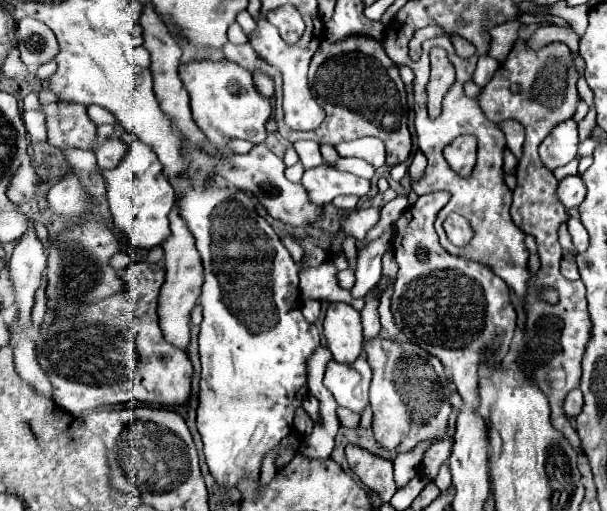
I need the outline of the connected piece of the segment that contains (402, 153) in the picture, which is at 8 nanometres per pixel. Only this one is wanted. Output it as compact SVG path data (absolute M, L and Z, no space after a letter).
M350 36L344 42L330 44L322 42L316 54L312 56L312 64L308 70L308 80L312 94L316 96L318 104L326 110L324 122L312 130L312 132L294 132L286 128L286 124L280 124L278 118L282 118L282 96L280 96L280 86L282 78L278 70L266 66L266 64L254 64L248 66L248 72L262 70L274 80L276 88L276 122L278 122L278 132L282 138L288 142L298 142L298 140L314 140L318 144L338 144L344 140L356 140L362 136L376 136L382 138L386 146L386 164L396 166L402 164L410 152L412 152L412 136L408 130L408 100L406 100L406 88L400 78L398 66L386 58L386 50L382 48L380 42L366 38L366 36Z

